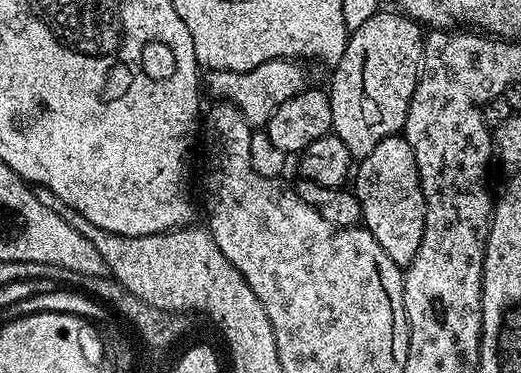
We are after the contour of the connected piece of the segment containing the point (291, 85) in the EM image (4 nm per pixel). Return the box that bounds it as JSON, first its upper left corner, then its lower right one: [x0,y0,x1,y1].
[203,59,307,127]

